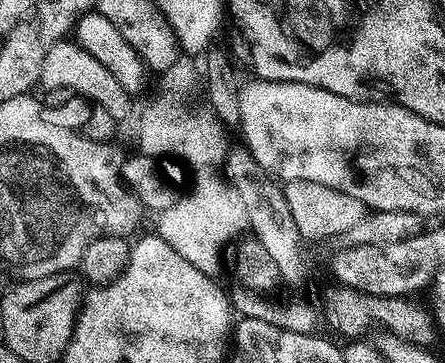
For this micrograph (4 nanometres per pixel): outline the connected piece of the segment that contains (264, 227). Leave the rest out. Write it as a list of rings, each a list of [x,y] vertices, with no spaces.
[[[241,144],[232,145],[228,149],[223,165],[224,177],[241,196],[245,207],[250,233],[265,247],[265,252],[276,261],[280,281],[291,286],[301,286],[305,282],[307,268],[303,258],[303,239],[294,223],[293,212],[285,198],[283,186],[266,174],[252,154]]]

